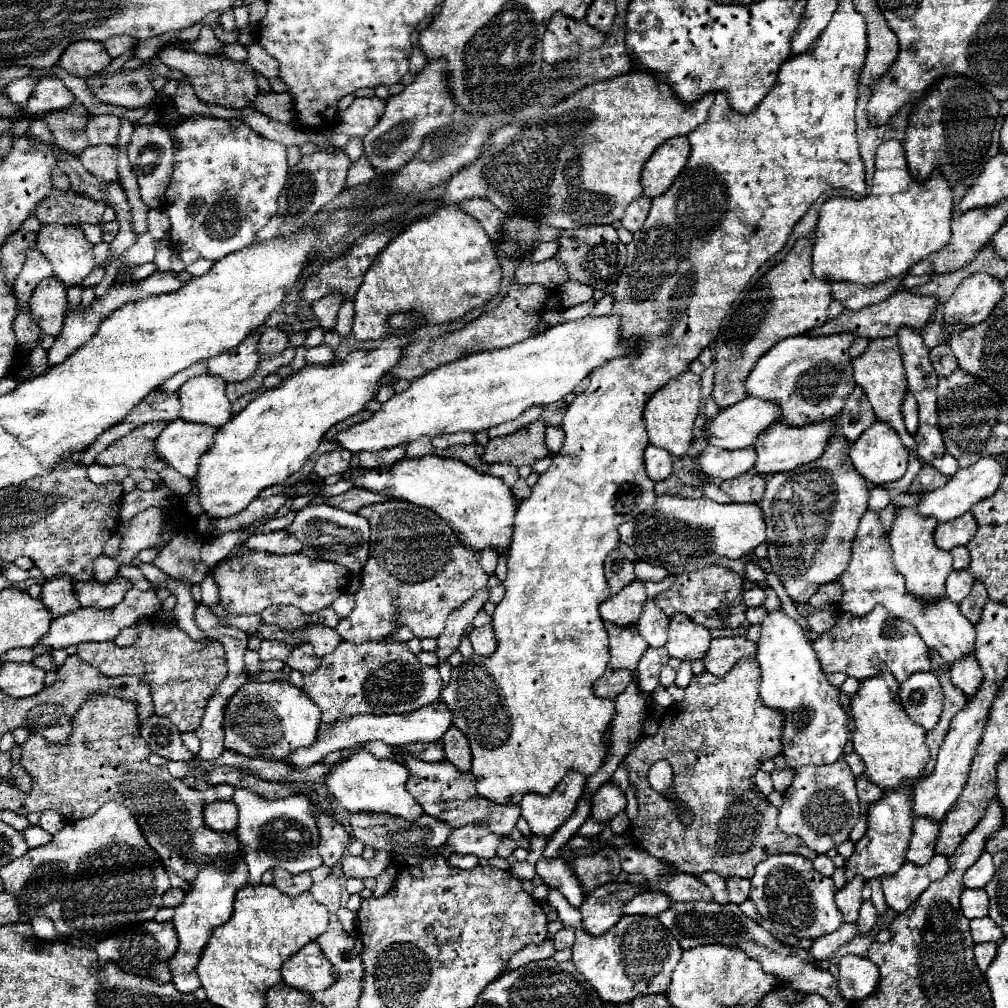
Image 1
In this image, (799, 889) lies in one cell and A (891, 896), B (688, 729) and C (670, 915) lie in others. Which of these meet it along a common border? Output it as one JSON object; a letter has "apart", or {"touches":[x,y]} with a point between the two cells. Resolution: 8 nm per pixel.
{"A":"apart","B":{"touches":[779,853]},"C":{"touches":[768,929]}}

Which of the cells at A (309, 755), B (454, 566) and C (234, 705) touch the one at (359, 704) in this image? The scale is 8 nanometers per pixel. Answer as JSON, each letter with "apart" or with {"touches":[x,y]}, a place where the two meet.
{"A":{"touches":[380,714]},"B":{"touches":[362,642]},"C":{"touches":[313,701]}}

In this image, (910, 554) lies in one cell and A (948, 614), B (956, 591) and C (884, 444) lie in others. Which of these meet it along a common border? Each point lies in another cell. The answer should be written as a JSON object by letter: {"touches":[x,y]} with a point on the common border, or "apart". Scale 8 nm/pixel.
{"A":{"touches":[902,575]},"B":{"touches":[945,581]},"C":"apart"}

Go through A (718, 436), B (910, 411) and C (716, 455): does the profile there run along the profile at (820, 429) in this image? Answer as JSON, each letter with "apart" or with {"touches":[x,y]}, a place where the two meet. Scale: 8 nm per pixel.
{"A":{"touches":[763,430]},"B":"apart","C":{"touches":[755,457]}}

